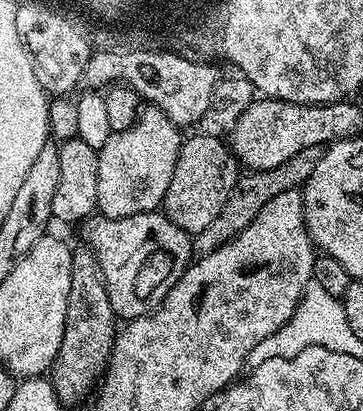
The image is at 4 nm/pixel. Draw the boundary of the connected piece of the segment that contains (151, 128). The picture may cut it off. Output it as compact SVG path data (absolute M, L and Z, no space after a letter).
M151 106L140 109L140 117L130 130L113 132L106 146L99 148L98 202L96 212L106 218L130 218L134 214L157 211L164 203L174 162L182 143L181 129L162 110Z

